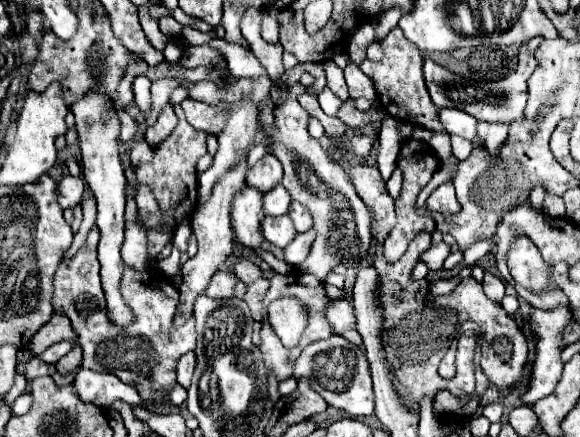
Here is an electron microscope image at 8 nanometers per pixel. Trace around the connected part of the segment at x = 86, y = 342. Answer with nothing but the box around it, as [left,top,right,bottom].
[50,226,196,404]

